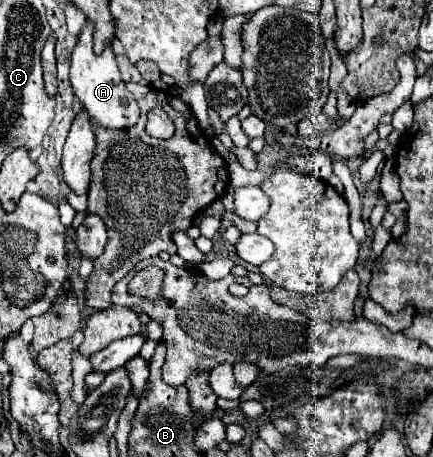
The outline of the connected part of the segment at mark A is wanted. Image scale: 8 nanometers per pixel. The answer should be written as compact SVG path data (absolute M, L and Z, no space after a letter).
M86 23L82 35L78 37L76 49L72 53L72 65L70 65L70 83L74 89L76 99L82 103L84 111L88 113L90 121L94 125L100 125L104 129L128 129L132 127L138 117L140 117L140 109L138 103L134 101L132 93L126 89L114 53L110 47L106 47L106 51L102 55L96 55L92 49L92 25Z

